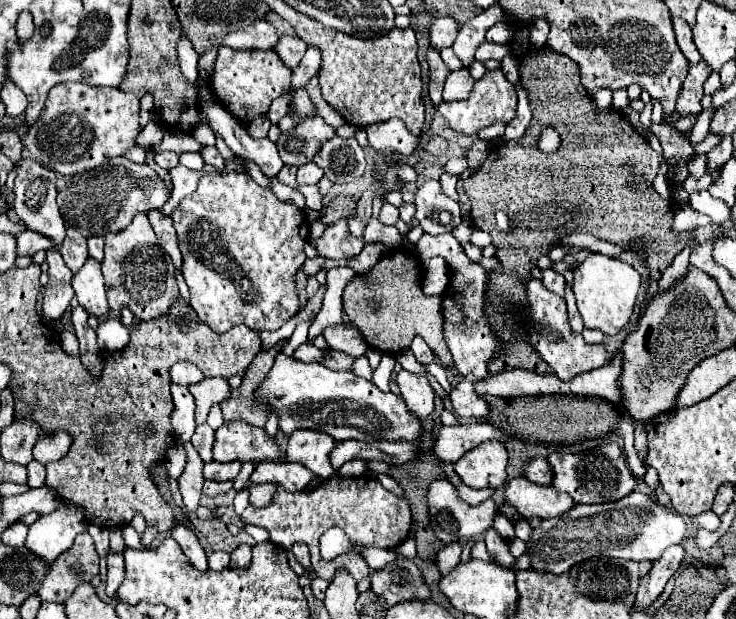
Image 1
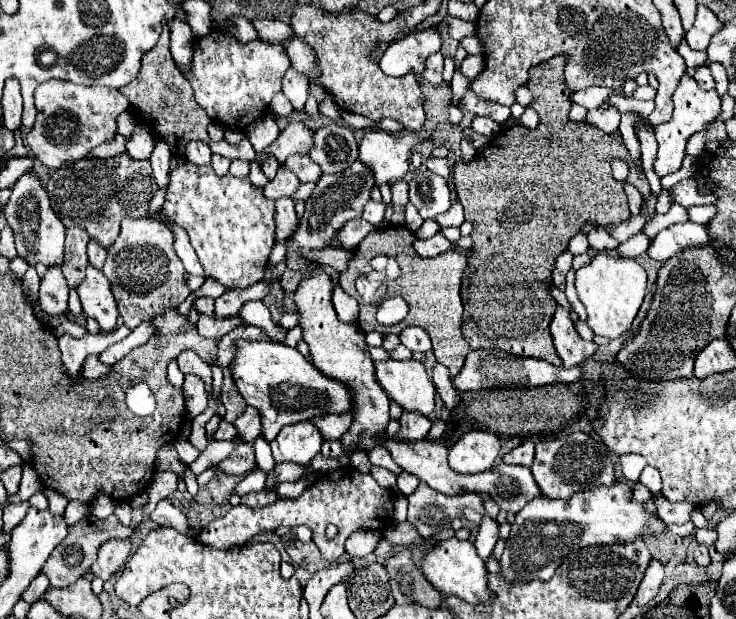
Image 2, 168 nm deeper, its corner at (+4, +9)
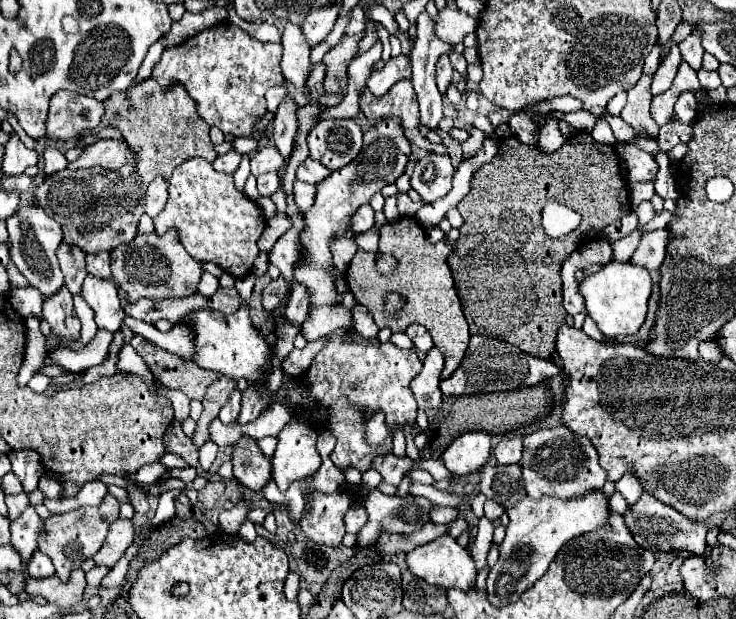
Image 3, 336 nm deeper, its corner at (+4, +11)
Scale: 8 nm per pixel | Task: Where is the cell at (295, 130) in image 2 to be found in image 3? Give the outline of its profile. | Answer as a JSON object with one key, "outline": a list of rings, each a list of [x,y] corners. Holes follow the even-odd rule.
{"outline":[[[261,147],[257,149],[255,157],[251,159],[251,175],[257,177],[261,173],[269,173],[269,171],[279,171],[279,167],[283,165],[283,157],[279,155],[277,149],[271,147]]]}

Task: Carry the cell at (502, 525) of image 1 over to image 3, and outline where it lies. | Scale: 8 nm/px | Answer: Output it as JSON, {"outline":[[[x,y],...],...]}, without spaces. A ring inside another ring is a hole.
{"outline":[[[489,499],[489,501],[485,503],[485,515],[487,515],[487,519],[495,521],[495,519],[499,519],[503,513],[505,513],[505,507],[503,507],[501,503],[497,503],[497,501],[493,501],[493,499]]]}

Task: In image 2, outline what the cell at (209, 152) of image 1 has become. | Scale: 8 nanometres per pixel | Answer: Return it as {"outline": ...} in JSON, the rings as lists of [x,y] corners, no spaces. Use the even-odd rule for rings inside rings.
{"outline":[[[213,155],[213,157],[211,157],[211,167],[215,169],[217,175],[227,175],[229,163],[231,163],[231,161],[229,161],[227,157],[223,157],[223,155]]]}

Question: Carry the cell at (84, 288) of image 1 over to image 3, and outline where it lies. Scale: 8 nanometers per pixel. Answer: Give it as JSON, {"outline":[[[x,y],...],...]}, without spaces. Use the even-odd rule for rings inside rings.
{"outline":[[[87,275],[81,295],[89,303],[89,307],[93,309],[95,323],[101,329],[115,333],[121,327],[125,313],[121,309],[117,289],[113,287],[113,283]]]}

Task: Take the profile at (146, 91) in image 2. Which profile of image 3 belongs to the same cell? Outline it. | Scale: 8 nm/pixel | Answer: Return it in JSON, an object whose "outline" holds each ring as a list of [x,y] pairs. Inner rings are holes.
{"outline":[[[145,79],[143,83],[131,85],[123,93],[113,93],[104,101],[104,106],[99,129],[115,125],[121,131],[123,139],[133,145],[133,149],[139,153],[137,171],[143,185],[149,185],[157,177],[171,177],[173,169],[187,159],[203,157],[209,163],[217,159],[217,153],[213,151],[213,143],[209,139],[209,125],[195,113],[195,103],[187,97],[183,85],[175,85],[175,89],[163,93],[163,89],[155,85],[155,81]]]}

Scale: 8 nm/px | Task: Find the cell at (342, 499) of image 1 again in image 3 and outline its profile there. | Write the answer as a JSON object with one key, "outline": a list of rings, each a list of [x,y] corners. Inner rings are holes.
{"outline":[[[317,491],[311,495],[311,511],[303,513],[299,527],[315,543],[337,547],[341,545],[341,539],[345,535],[343,517],[351,503],[353,499],[345,491],[337,491],[331,495]]]}

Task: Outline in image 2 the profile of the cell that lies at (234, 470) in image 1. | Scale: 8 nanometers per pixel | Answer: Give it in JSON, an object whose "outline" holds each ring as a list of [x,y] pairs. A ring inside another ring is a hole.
{"outline":[[[241,443],[239,447],[235,447],[235,451],[223,459],[217,465],[221,471],[225,471],[227,475],[245,475],[247,471],[255,469],[255,455],[253,455],[253,447],[247,443]]]}

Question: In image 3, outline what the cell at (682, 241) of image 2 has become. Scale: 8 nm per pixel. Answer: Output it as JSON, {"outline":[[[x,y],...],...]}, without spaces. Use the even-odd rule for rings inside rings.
{"outline":[[[665,229],[645,233],[641,237],[641,243],[639,243],[637,251],[631,257],[631,263],[639,265],[639,267],[645,267],[649,271],[657,269],[665,259],[667,241],[669,241],[669,231],[665,231]]]}

